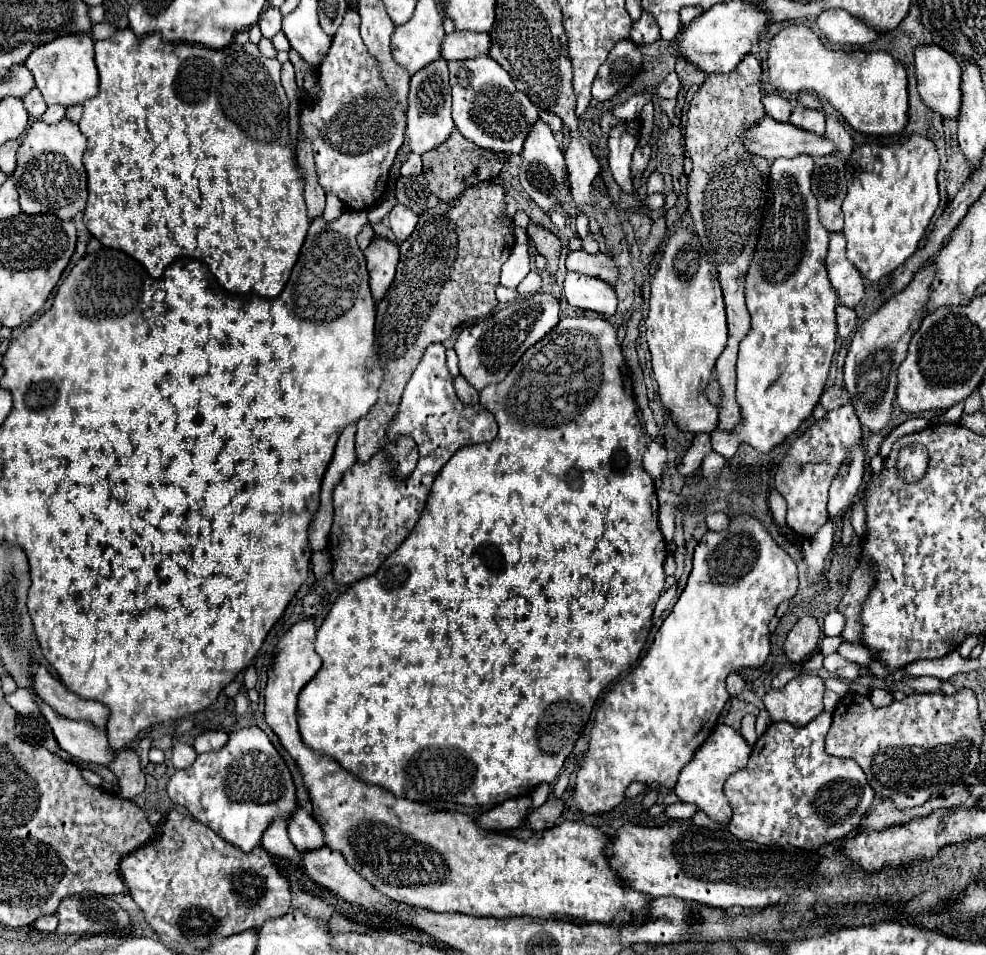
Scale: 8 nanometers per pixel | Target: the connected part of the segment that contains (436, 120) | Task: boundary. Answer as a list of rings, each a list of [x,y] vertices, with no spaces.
[[[436,60],[422,68],[410,80],[410,94],[408,94],[408,126],[406,136],[410,150],[416,154],[424,154],[438,144],[442,144],[450,132],[454,130],[454,122],[450,116],[450,84],[448,84],[448,65],[446,60]]]

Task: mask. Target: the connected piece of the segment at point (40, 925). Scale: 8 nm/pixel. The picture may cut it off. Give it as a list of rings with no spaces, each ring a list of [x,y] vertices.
[[[52,914],[52,916],[42,916],[42,920],[36,920],[34,928],[38,930],[44,930],[44,932],[56,932],[58,928],[58,918]]]

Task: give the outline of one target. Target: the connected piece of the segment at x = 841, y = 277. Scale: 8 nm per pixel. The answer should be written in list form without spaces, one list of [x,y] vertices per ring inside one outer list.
[[[830,234],[826,266],[830,284],[836,290],[840,304],[856,308],[864,298],[864,282],[860,272],[846,258],[846,240],[842,234]]]

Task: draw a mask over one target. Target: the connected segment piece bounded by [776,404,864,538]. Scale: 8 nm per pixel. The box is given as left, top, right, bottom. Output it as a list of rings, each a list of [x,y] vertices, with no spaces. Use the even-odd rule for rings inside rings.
[[[846,404],[828,412],[822,420],[814,422],[802,436],[798,436],[790,444],[788,454],[776,470],[776,490],[788,502],[788,528],[792,528],[802,538],[812,538],[824,526],[824,522],[828,520],[828,488],[838,476],[844,460],[848,460],[850,452],[860,446],[862,440],[864,434],[854,414],[854,408],[852,404]]]

